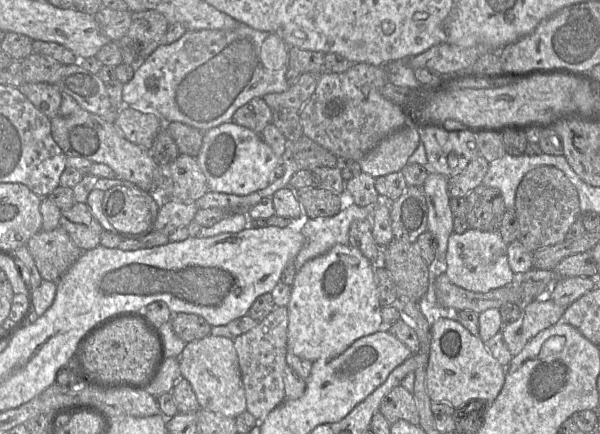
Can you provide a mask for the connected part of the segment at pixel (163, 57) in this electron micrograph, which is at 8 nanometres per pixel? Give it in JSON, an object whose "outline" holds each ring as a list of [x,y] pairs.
{"outline":[[[244,23],[233,30],[186,31],[177,41],[158,46],[136,67],[133,78],[123,84],[123,103],[125,107],[157,116],[164,124],[181,122],[208,131],[232,121],[234,113],[253,98],[287,91],[288,68],[289,46],[276,33],[256,30]]]}

